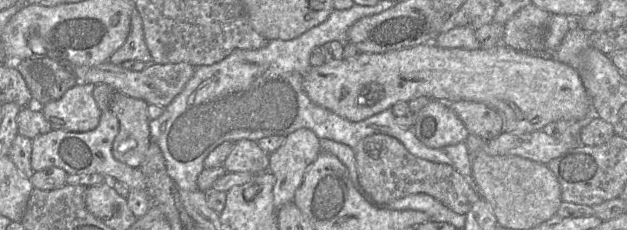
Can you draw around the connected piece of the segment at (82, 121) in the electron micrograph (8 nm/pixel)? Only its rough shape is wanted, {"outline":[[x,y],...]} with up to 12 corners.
{"outline":[[76,84],[41,110],[53,129],[87,132],[102,112]]}

